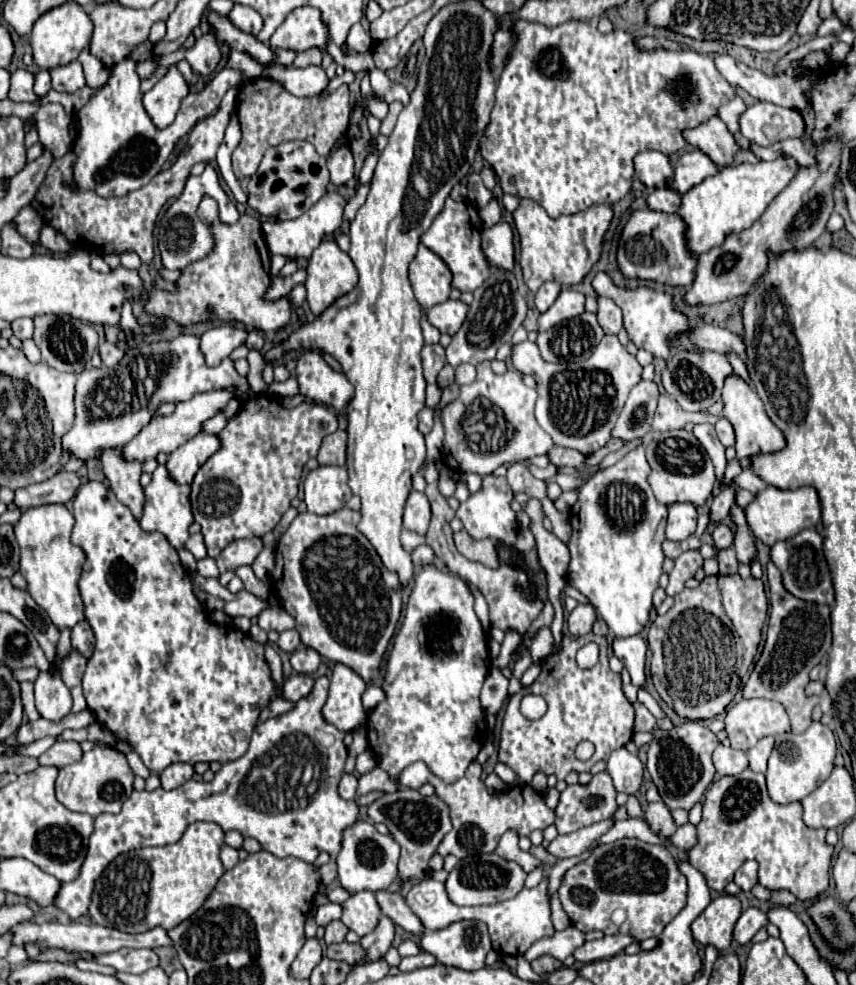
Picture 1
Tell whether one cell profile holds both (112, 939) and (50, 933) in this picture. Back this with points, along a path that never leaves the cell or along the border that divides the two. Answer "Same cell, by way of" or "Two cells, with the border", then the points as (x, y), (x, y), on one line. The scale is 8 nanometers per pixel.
Same cell, by way of (103, 946)

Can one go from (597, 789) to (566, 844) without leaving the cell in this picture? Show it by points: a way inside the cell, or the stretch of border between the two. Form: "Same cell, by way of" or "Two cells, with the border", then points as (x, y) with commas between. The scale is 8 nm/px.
Two cells, with the border (559, 835), (569, 834), (570, 832), (580, 830), (580, 828), (591, 826), (596, 822), (601, 822), (602, 820), (612, 818)

